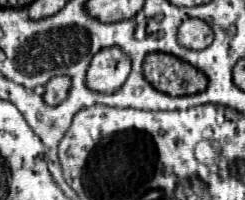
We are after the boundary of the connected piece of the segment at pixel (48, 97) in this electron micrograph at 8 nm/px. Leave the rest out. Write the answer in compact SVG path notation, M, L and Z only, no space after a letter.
M55 76L51 78L47 84L45 84L45 94L43 94L43 100L47 106L57 106L61 104L67 94L69 94L69 88L71 88L71 80L67 76Z

